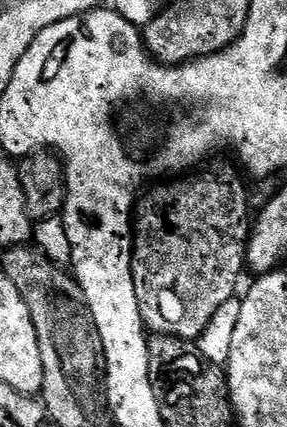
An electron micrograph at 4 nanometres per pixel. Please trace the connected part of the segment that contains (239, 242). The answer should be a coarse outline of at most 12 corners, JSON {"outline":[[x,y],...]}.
{"outline":[[230,167],[151,186],[132,219],[147,332],[197,341],[247,266]]}

